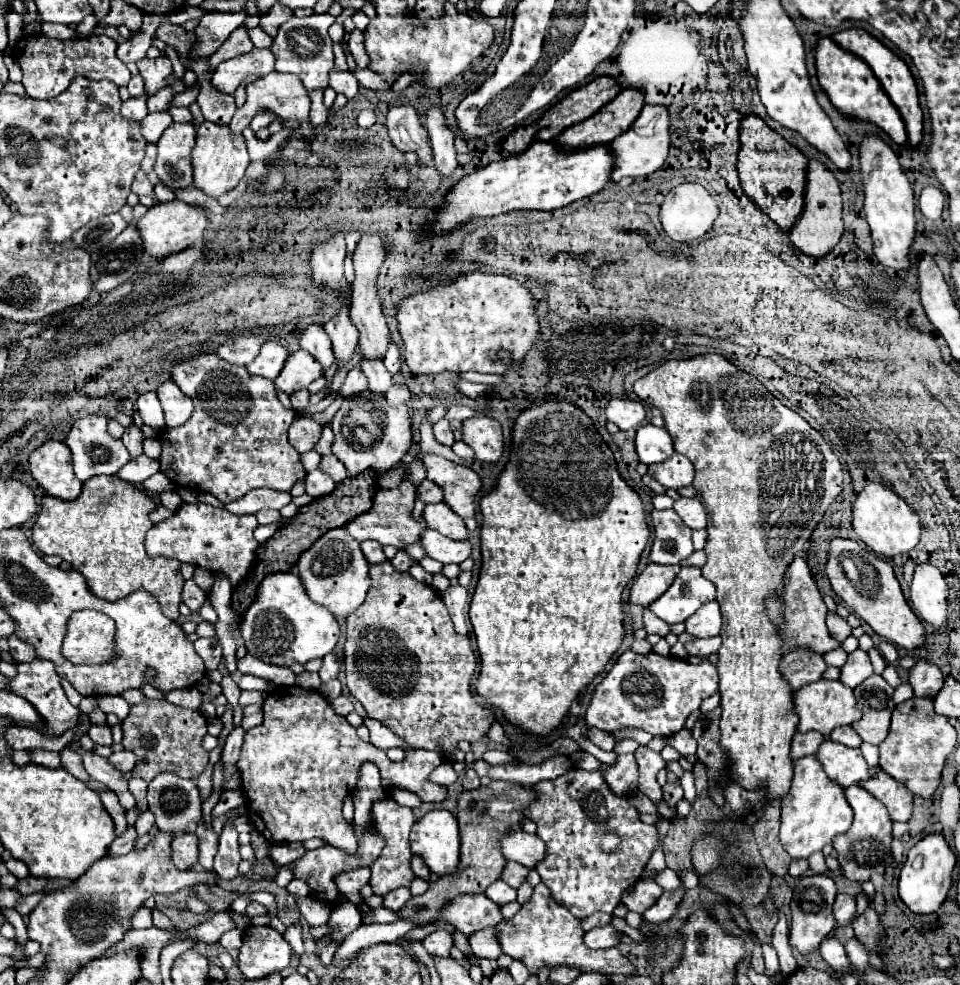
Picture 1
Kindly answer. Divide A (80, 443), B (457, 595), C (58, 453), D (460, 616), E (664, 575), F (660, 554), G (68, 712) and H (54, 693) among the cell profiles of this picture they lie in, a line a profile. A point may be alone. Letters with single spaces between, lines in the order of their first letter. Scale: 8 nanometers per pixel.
A
B D
C
E
F
G H

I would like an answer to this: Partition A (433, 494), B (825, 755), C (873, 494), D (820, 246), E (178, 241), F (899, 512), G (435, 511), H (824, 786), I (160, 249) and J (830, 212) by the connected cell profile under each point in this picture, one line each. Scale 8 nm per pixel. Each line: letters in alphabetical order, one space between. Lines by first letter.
A
B
C F
D J
E I
G
H

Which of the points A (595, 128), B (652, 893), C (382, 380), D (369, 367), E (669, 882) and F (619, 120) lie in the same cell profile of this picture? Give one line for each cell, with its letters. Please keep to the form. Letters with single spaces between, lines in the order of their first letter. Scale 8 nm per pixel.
A F
B
C D
E

